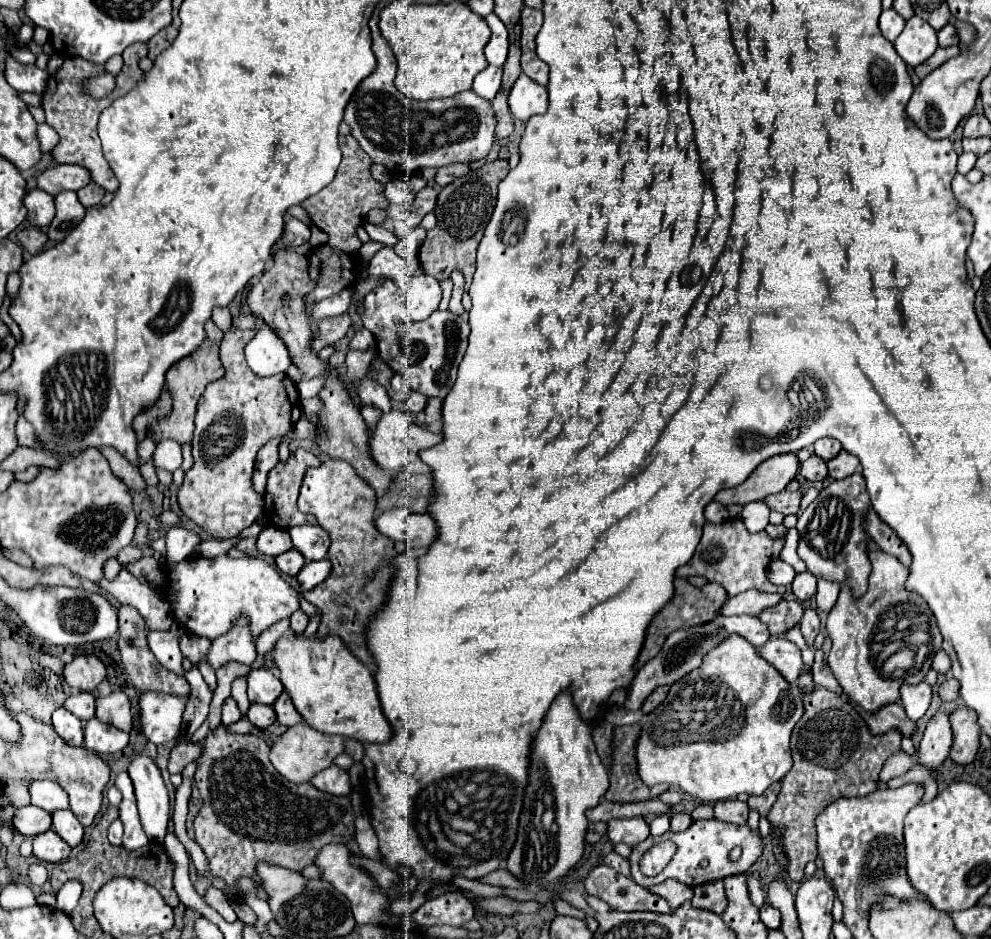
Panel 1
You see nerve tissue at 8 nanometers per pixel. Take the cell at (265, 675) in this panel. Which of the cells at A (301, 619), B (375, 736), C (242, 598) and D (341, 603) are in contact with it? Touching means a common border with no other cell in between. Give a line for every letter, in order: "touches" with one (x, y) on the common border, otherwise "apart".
A: apart
B: touches (282, 682)
C: apart
D: apart

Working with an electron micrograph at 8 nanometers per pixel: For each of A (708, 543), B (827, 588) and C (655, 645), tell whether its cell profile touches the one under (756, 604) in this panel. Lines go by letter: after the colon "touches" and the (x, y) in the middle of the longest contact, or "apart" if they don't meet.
A: touches (756, 590)
B: apart
C: touches (723, 604)

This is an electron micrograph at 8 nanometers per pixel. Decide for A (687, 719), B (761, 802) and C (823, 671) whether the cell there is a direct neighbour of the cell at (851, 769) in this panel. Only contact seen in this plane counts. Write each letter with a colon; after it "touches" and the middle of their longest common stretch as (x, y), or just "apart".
A: touches (791, 734)
B: touches (776, 798)
C: touches (828, 689)

